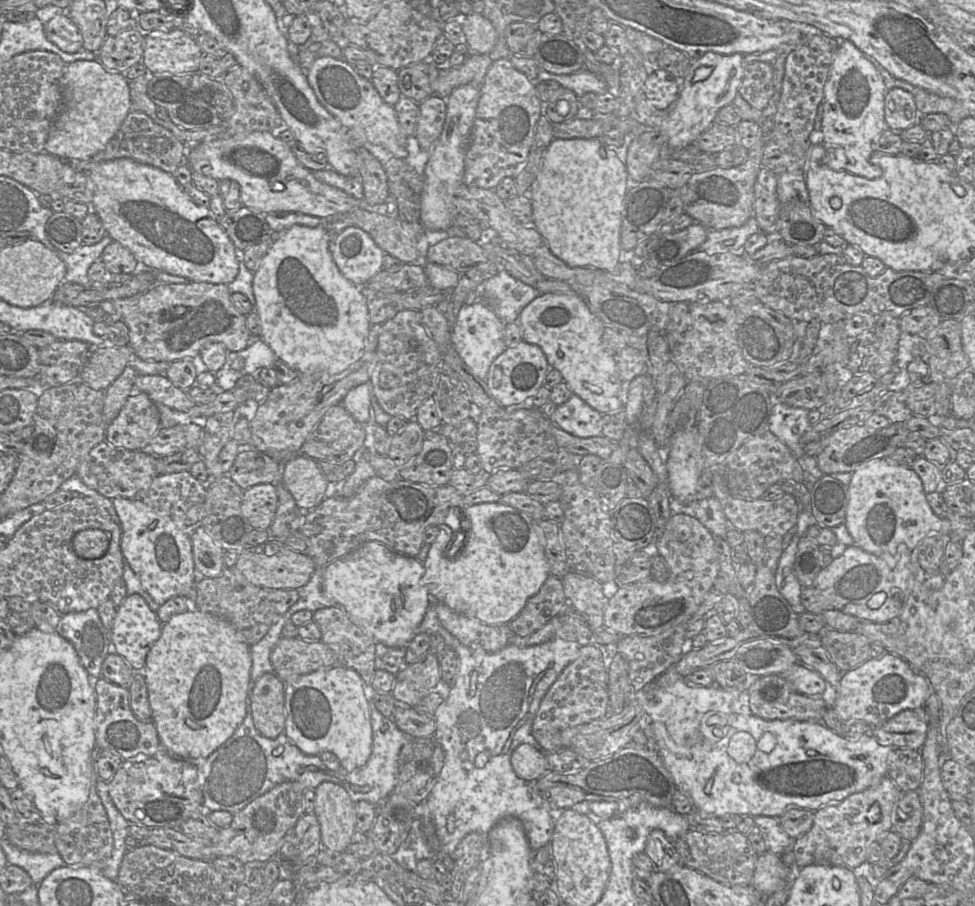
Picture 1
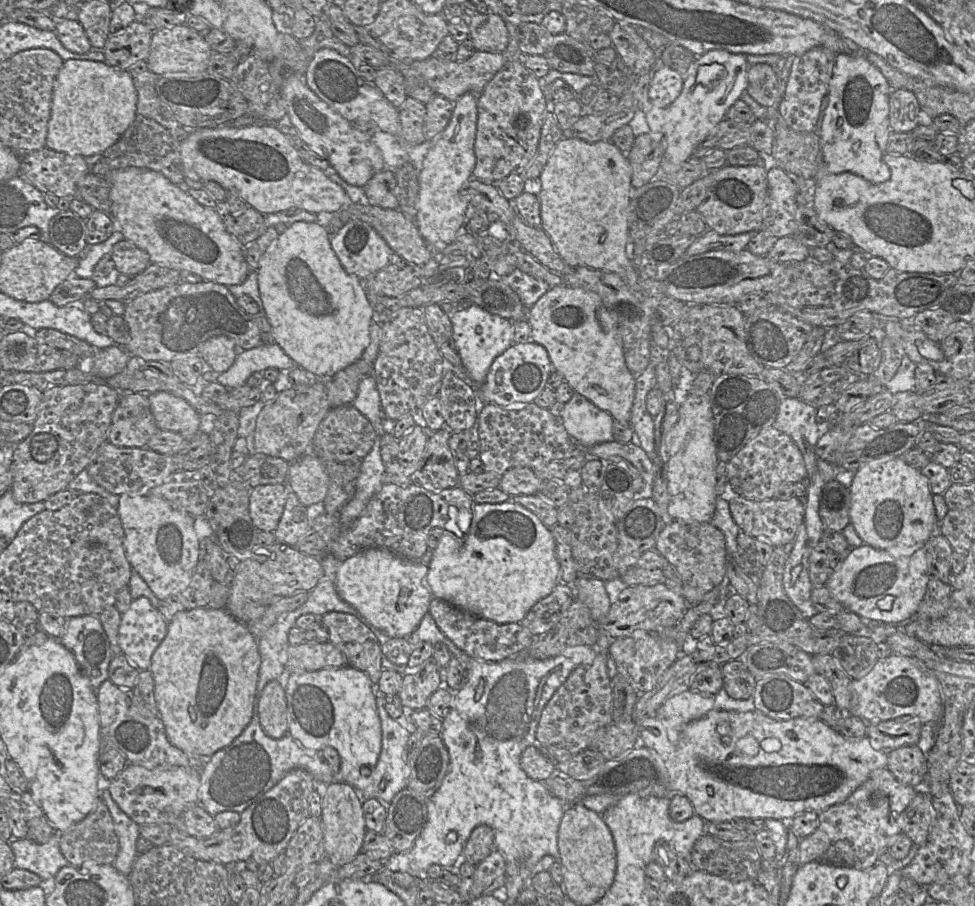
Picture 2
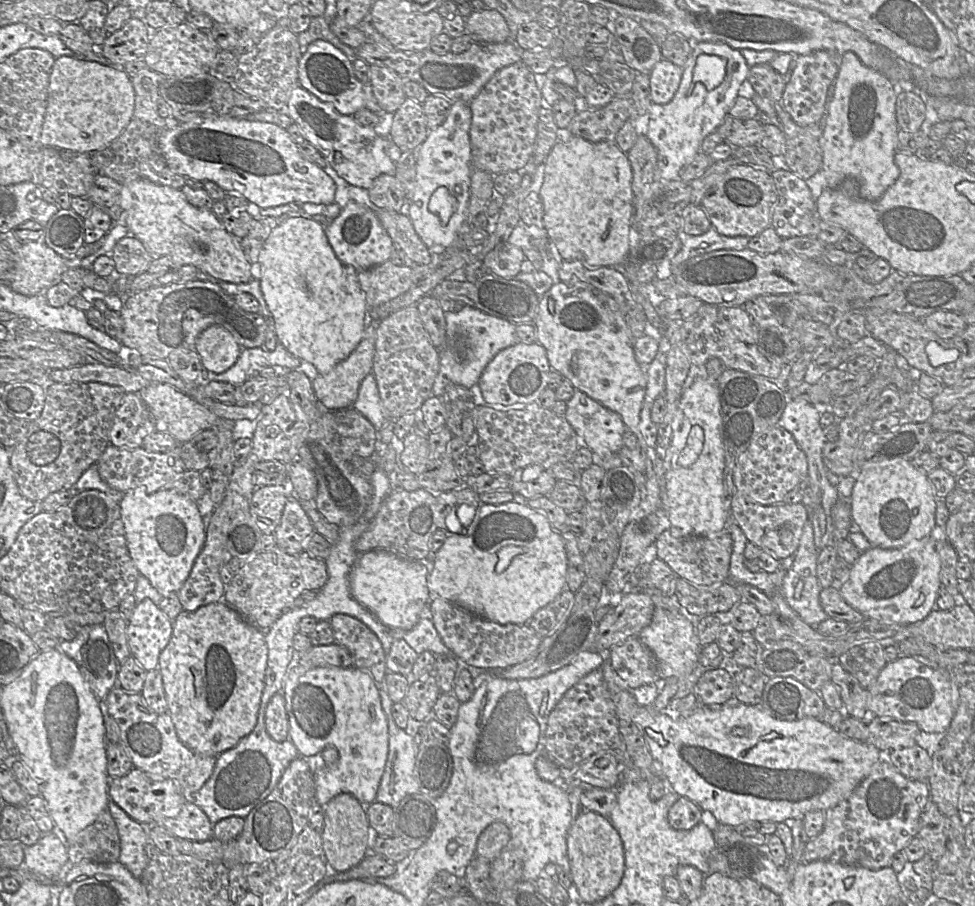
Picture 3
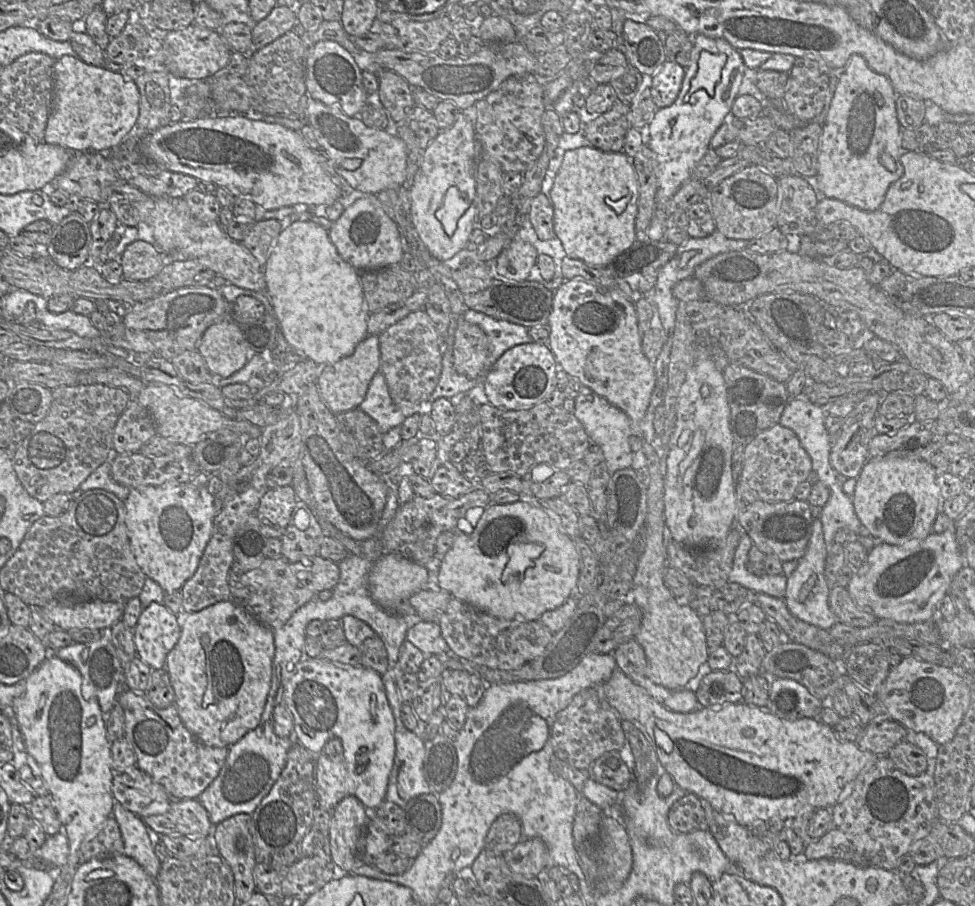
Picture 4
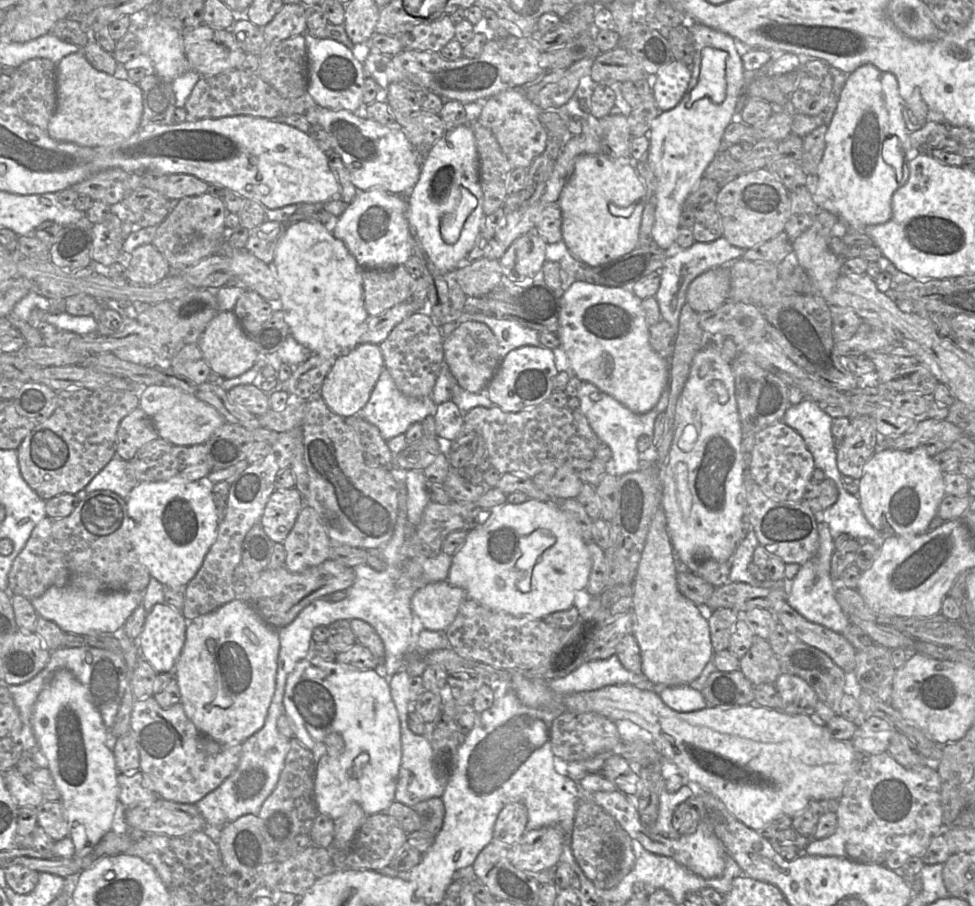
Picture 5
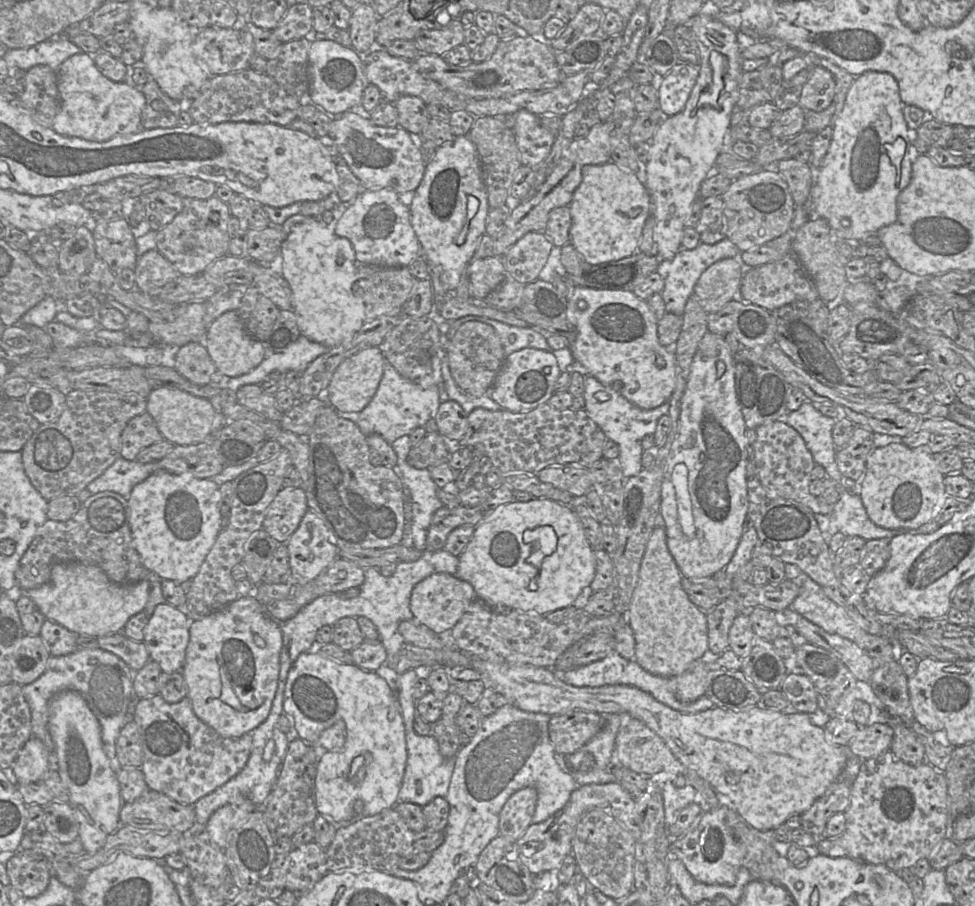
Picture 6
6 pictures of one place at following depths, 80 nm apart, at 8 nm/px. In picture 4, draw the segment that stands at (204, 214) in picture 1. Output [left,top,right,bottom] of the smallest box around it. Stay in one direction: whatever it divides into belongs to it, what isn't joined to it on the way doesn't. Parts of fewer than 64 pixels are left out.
[147,198,266,292]

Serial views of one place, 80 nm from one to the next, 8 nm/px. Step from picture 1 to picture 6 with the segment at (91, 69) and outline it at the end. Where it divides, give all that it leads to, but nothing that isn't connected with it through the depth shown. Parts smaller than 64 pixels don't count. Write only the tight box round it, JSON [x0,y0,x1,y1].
[52,52,145,142]

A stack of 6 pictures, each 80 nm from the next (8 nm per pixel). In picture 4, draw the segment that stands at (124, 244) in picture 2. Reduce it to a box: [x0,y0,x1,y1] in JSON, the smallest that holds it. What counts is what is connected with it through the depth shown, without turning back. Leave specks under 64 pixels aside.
[120,240,164,281]

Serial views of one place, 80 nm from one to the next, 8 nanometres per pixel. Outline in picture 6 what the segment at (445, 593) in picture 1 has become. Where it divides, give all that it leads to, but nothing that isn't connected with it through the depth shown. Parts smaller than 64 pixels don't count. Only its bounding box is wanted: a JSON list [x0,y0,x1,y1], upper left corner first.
[454,498,596,615]

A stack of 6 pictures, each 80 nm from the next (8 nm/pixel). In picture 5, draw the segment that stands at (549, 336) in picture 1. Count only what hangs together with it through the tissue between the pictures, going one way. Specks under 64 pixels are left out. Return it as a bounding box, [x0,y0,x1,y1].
[557,281,669,415]

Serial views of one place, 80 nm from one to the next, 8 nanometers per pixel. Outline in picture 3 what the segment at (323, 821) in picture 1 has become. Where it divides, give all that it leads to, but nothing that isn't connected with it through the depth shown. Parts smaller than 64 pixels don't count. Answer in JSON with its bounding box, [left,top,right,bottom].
[322,793,370,872]

